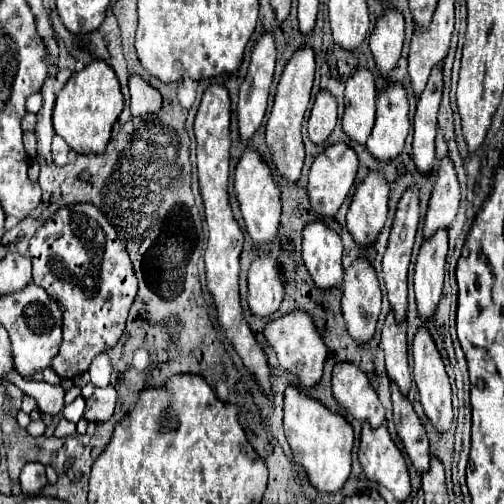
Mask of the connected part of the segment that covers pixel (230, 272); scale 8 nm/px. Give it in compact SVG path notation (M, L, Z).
M210 84L202 96L196 120L194 120L194 136L198 144L198 180L200 180L200 192L206 206L206 222L210 240L204 252L206 260L206 280L208 290L214 296L214 304L218 310L218 320L222 324L222 330L226 338L234 344L238 356L246 364L246 368L256 376L256 380L262 386L262 392L270 396L270 368L268 368L268 356L264 348L256 342L256 336L252 334L244 312L240 304L240 286L238 286L238 274L240 274L240 252L244 246L244 232L240 230L232 208L230 208L230 194L228 194L228 162L230 162L230 96L224 86Z

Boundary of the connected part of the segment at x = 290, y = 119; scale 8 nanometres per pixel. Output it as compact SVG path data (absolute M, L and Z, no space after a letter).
M302 46L292 54L292 58L288 60L280 76L276 96L274 96L274 106L266 124L266 142L270 152L274 154L276 168L280 176L284 176L290 182L296 182L300 178L302 164L304 164L304 142L300 132L302 132L302 120L312 92L312 82L314 82L314 50L312 46Z

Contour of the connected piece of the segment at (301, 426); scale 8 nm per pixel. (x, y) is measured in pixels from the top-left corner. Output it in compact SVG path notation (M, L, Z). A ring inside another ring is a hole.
M290 384L286 386L284 396L284 432L294 452L294 462L304 466L310 482L320 492L340 490L350 476L350 460L354 446L354 432L350 422L344 416L328 410L310 394L304 394Z

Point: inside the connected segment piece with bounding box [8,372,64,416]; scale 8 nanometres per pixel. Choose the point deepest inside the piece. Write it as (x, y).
(50, 399)

